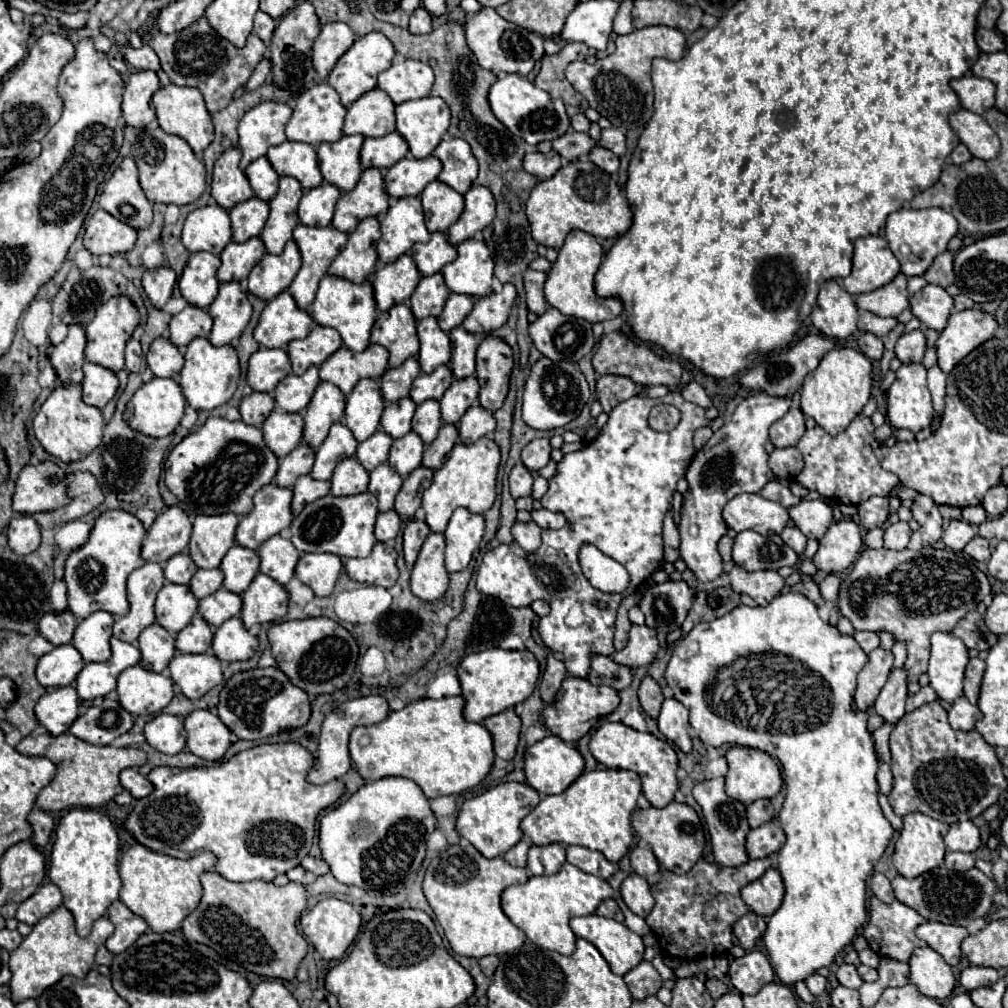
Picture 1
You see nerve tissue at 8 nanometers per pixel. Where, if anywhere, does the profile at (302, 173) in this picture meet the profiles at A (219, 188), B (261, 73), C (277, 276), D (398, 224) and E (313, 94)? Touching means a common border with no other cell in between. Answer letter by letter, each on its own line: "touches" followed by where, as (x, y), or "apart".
A: apart
B: apart
C: apart
D: apart
E: touches (301, 142)

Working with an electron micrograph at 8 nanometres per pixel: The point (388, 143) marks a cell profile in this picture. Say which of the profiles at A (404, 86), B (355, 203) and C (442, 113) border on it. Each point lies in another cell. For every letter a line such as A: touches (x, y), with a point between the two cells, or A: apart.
A: apart
B: touches (374, 168)
C: touches (404, 140)

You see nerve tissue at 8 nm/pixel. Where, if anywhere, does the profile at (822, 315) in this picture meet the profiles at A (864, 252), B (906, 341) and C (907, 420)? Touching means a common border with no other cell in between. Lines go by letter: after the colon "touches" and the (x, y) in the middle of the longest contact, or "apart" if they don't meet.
A: touches (845, 289)
B: apart
C: apart

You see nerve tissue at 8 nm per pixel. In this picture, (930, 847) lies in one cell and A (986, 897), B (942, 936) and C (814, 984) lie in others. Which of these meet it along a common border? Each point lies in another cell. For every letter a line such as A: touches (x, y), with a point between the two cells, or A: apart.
A: touches (919, 874)
B: apart
C: apart

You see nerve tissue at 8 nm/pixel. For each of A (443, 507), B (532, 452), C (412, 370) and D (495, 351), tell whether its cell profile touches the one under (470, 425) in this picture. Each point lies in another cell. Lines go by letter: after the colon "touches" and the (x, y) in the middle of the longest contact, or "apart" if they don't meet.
A: touches (474, 442)
B: apart
C: apart
D: touches (484, 408)

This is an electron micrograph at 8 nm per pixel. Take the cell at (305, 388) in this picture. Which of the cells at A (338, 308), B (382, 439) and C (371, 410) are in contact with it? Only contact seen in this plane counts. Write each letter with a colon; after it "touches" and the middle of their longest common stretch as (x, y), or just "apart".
A: apart
B: apart
C: apart

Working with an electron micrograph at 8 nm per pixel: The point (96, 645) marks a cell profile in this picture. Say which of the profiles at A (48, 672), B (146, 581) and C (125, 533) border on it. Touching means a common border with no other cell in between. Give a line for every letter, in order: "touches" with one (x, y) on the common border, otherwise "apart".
A: touches (78, 652)
B: touches (112, 626)
C: touches (96, 611)

